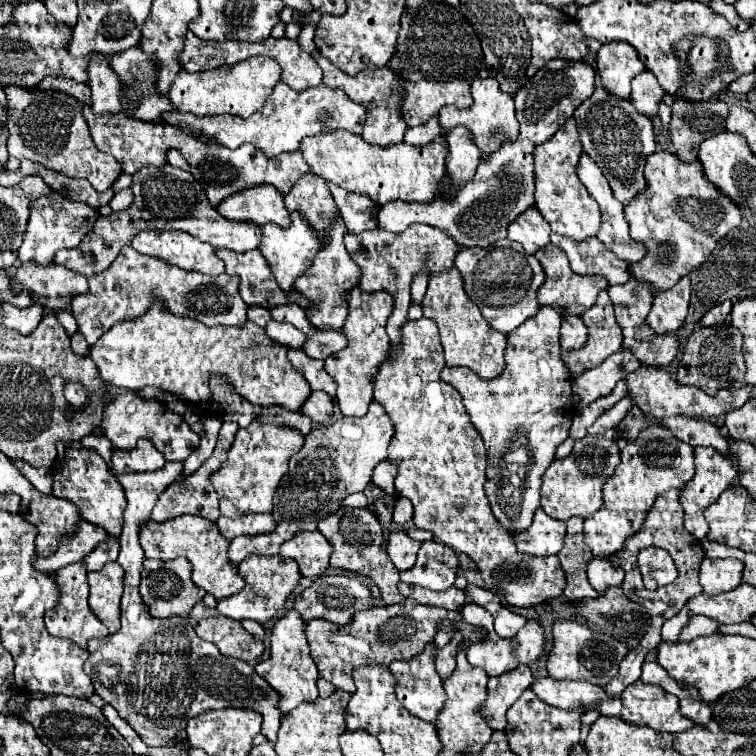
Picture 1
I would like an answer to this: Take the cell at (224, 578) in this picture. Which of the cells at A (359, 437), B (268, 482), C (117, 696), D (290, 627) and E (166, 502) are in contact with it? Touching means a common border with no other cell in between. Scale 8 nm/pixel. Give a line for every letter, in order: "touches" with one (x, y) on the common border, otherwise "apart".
A: touches (227, 556)
B: apart
C: touches (139, 540)
D: apart
E: touches (182, 515)

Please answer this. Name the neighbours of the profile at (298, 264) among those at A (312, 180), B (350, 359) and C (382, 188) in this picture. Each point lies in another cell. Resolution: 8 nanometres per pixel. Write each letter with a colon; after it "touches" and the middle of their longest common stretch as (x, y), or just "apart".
A: touches (307, 221)
B: apart
C: apart

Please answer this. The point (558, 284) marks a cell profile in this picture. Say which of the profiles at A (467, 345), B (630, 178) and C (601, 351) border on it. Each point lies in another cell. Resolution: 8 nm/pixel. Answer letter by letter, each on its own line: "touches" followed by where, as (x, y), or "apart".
A: apart
B: apart
C: touches (594, 303)

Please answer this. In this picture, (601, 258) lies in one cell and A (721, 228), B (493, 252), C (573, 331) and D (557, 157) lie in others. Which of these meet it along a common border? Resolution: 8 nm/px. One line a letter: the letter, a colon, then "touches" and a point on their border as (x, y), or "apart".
A: touches (628, 271)
B: apart
C: apart
D: touches (572, 237)

